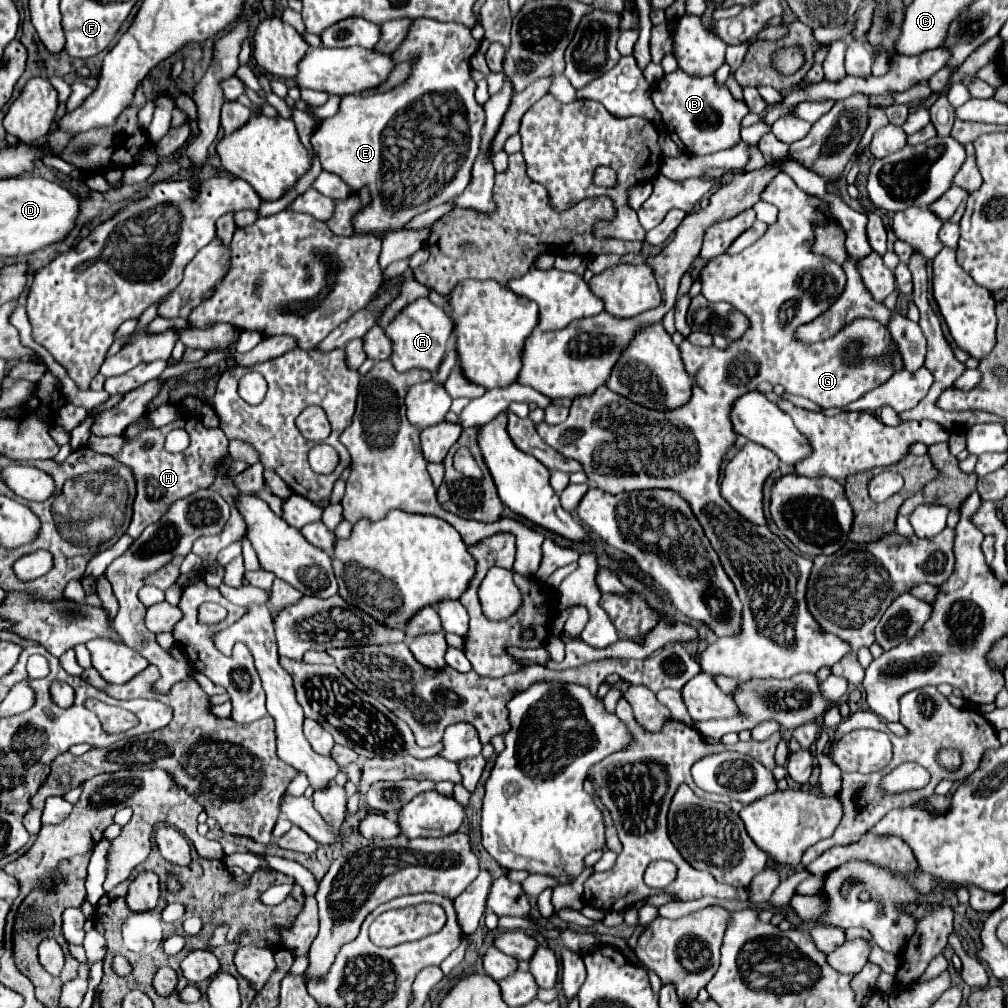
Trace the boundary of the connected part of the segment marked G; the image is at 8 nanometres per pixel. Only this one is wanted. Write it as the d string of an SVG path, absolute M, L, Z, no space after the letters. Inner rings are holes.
M781 172L769 182L769 188L761 192L761 200L769 202L779 210L779 220L769 228L755 244L745 248L743 252L731 256L717 256L709 260L701 270L701 294L710 302L720 301L733 304L739 312L743 312L751 320L751 328L745 336L737 342L731 342L727 350L719 350L715 346L701 348L693 346L691 342L683 340L679 346L685 370L693 380L693 396L689 404L675 410L649 410L641 408L639 404L625 400L625 396L617 396L607 386L597 388L589 396L577 396L571 404L569 418L563 424L547 426L541 422L537 432L559 454L575 458L583 464L585 474L589 476L591 484L605 490L605 492L631 492L631 490L649 490L649 488L669 488L671 492L679 492L679 496L693 508L699 524L705 530L705 536L713 544L713 550L719 554L721 566L725 574L733 580L737 588L737 596L743 604L741 612L741 634L737 636L721 636L715 644L709 644L703 652L699 652L699 666L701 672L709 676L731 676L737 682L745 680L767 680L767 678L789 678L799 672L817 672L823 666L833 666L841 656L847 652L847 646L831 634L821 632L819 624L813 620L805 606L805 586L813 566L811 558L799 556L789 550L767 526L755 526L741 518L719 494L719 466L723 454L735 442L735 432L729 422L731 404L743 396L745 392L755 390L761 382L781 384L789 394L809 398L821 408L845 408L847 404L859 400L865 392L885 384L893 374L889 362L873 362L883 352L889 352L893 344L887 328L877 324L877 320L853 320L837 332L837 336L815 342L803 344L795 340L793 332L797 326L807 324L821 316L843 292L845 288L845 272L839 264L831 262L825 256L811 254L813 244L813 230L811 224L825 224L833 220L825 202L815 196L805 194L797 188L791 176ZM849 342L861 342L861 356L865 356L861 366L843 366L841 364L841 348Z

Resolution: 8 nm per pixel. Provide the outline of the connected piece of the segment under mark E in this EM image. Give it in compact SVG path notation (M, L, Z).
M421 18L409 26L405 44L393 52L393 58L415 60L409 78L397 84L393 90L373 96L343 96L341 108L333 118L325 118L313 138L313 152L319 156L323 170L337 174L351 192L369 188L371 202L363 206L351 220L353 234L375 234L403 228L413 216L439 206L465 190L471 178L471 166L479 152L481 130L485 122L483 108L475 102L475 82L471 78L471 56L477 52L479 42L471 38L471 32L459 32L459 28L443 28L443 22Z

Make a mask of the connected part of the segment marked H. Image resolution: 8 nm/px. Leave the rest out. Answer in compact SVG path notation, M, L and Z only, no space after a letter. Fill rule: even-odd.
M183 414L179 420L173 420L171 424L163 426L163 428L157 428L153 432L141 432L133 438L127 438L123 434L121 436L105 436L105 438L91 436L89 446L93 450L101 452L101 454L111 456L119 464L129 466L129 470L133 472L133 478L135 478L135 484L137 484L137 496L135 496L135 502L133 502L133 518L131 518L131 524L127 528L129 536L133 536L133 538L139 538L139 534L149 524L155 524L157 520L161 520L161 516L169 510L169 506L175 500L181 500L181 498L185 498L185 496L189 496L189 494L193 494L201 488L211 486L215 482L219 464L223 464L223 460L229 456L229 452L227 452L229 440L223 434L223 430L219 426L207 428L203 424L201 416L197 416L197 414ZM173 428L183 428L183 430L189 432L191 444L185 452L179 452L179 454L165 452L163 442L165 442L165 436ZM145 440L155 442L155 446L149 452L145 452L141 448L141 444Z

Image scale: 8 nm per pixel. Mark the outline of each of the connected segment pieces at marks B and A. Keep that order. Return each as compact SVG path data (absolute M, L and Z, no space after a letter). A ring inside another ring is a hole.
M675 70L671 74L665 74L655 86L653 86L653 102L655 108L661 112L661 118L671 134L671 140L685 152L695 156L709 156L727 148L733 148L741 142L739 130L741 120L749 112L747 104L743 100L737 100L727 86L721 86L715 82L715 76L691 76L683 70ZM731 122L733 136L721 138L719 126Z
M417 298L415 302L407 304L385 328L389 340L393 340L393 352L389 358L393 368L397 368L397 372L407 372L411 368L437 372L437 366L443 360L451 332L453 332L453 322L443 308L431 304L427 298Z

